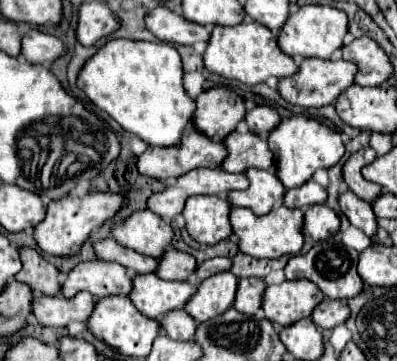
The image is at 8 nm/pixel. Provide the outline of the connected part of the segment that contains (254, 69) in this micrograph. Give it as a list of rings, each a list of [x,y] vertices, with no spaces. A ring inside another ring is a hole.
[[[250,21],[240,23],[236,27],[216,25],[208,41],[208,49],[204,53],[204,65],[212,73],[218,73],[226,79],[236,79],[246,85],[264,83],[272,75],[278,79],[292,77],[298,71],[296,61],[278,47],[278,33],[270,31],[260,23],[250,23]]]

